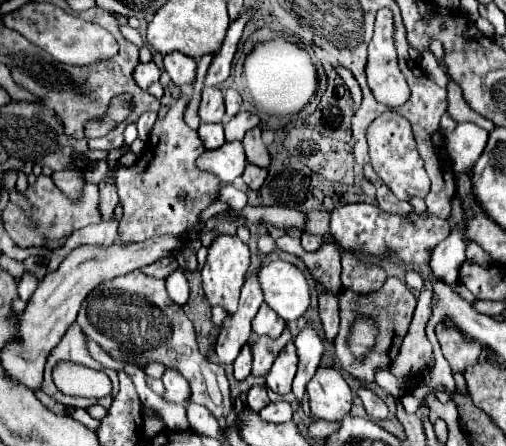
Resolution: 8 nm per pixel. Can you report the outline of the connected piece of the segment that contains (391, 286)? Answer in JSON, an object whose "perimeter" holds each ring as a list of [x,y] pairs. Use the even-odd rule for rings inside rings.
{"perimeter":[[[387,278],[383,288],[377,292],[371,292],[371,294],[353,294],[351,290],[343,290],[339,296],[339,306],[341,306],[341,328],[333,342],[339,366],[345,372],[349,372],[365,382],[373,382],[375,368],[389,366],[397,358],[401,340],[405,338],[409,322],[413,318],[417,298],[405,286],[405,282],[401,282],[399,278]],[[355,314],[375,314],[375,318],[379,318],[379,342],[375,342],[375,350],[371,350],[371,354],[367,358],[363,358],[363,362],[359,362],[359,358],[355,358],[355,354],[351,354],[351,350],[347,346],[347,334],[351,334],[351,322],[355,322]]]}

